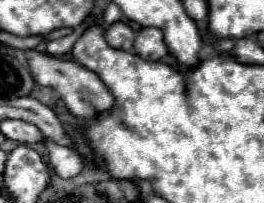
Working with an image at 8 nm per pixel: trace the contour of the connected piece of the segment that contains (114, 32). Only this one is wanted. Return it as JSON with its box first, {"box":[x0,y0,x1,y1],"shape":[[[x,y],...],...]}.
{"box":[106,20,136,52],"shape":[[[118,20],[118,22],[114,22],[112,26],[106,28],[106,40],[112,48],[130,52],[134,48],[134,38],[136,38],[134,30],[122,20]]]}

